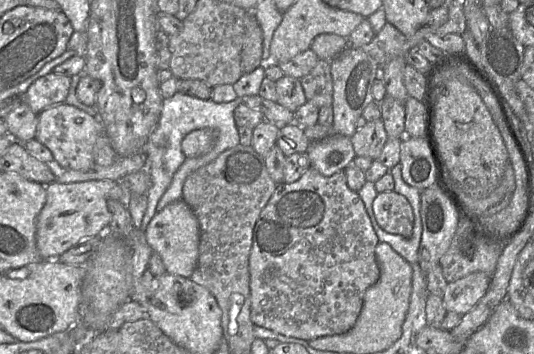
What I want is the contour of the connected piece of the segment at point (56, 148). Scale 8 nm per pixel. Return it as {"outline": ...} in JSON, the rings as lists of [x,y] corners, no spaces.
{"outline":[[[63,102],[44,109],[37,116],[34,138],[52,152],[55,168],[81,170],[94,164],[94,144],[98,136],[104,132],[104,126],[96,114],[87,113]]]}

